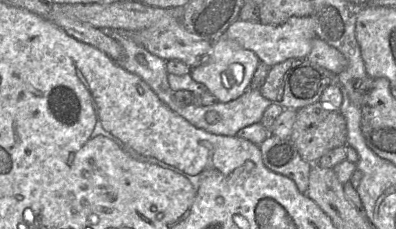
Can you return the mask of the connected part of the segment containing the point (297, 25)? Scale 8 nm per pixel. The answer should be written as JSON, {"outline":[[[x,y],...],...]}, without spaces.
{"outline":[[[311,16],[291,17],[280,25],[265,25],[261,22],[237,19],[227,28],[224,36],[244,49],[254,52],[260,62],[272,67],[287,59],[301,59],[308,56],[312,41],[316,37],[316,22]]]}

